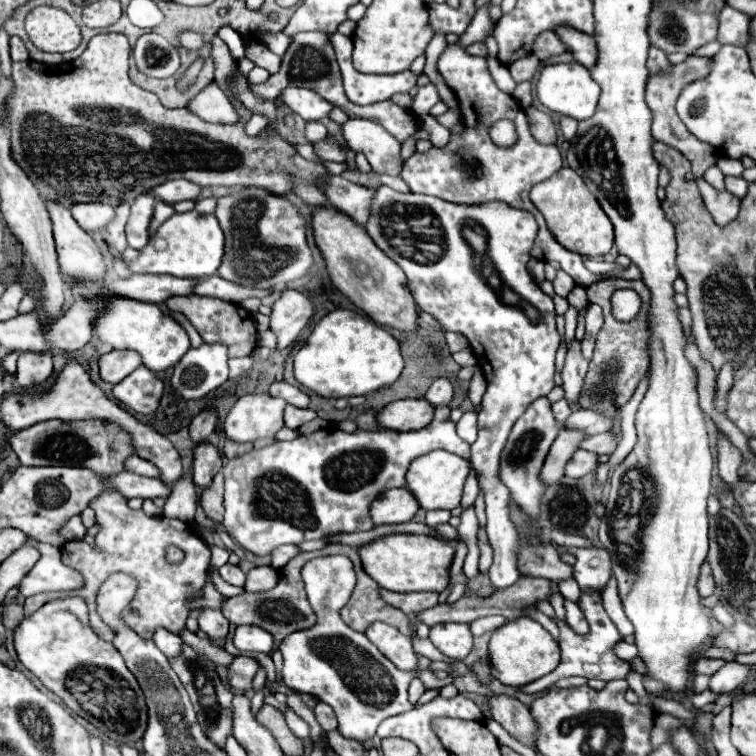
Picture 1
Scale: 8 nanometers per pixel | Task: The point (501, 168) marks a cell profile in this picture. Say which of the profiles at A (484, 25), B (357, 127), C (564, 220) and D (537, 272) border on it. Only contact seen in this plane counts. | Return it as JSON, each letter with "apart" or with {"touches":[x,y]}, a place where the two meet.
{"A":{"touches":[460,46]},"B":{"touches":[403,167]},"C":{"touches":[545,220]},"D":{"touches":[538,259]}}

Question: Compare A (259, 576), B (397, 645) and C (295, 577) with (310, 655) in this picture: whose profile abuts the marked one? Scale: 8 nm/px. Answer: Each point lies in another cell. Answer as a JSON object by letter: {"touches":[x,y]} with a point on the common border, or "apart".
{"A":"apart","B":{"touches":[385,655]},"C":{"touches":[305,603]}}

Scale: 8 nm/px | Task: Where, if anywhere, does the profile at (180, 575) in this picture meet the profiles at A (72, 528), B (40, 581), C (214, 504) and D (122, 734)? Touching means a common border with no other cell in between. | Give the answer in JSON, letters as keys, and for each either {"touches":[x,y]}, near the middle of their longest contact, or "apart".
{"A":{"touches":[73,540]},"B":{"touches":[74,568]},"C":"apart","D":{"touches":[89,618]}}

